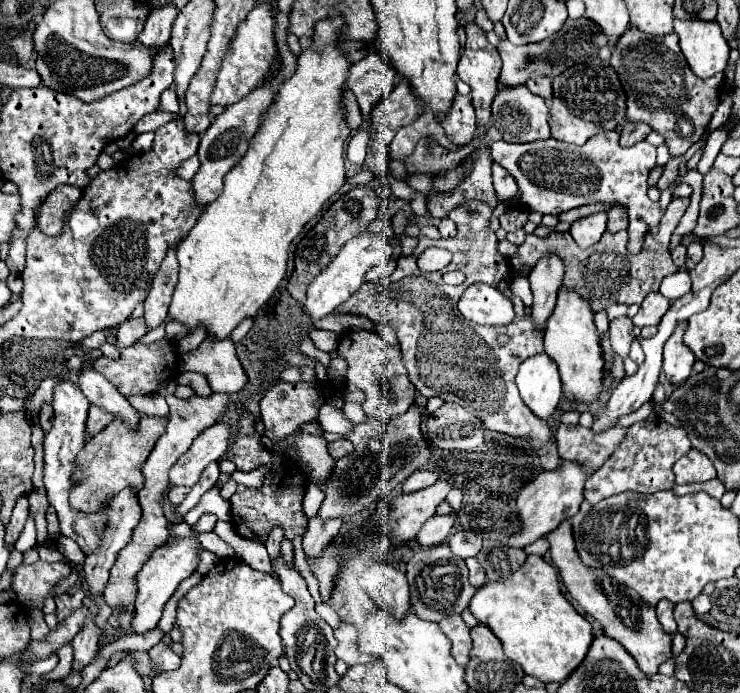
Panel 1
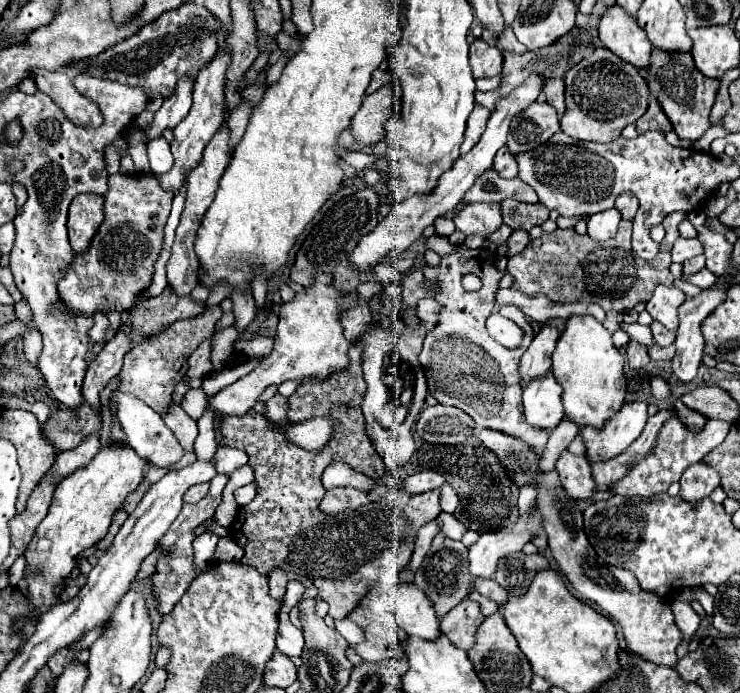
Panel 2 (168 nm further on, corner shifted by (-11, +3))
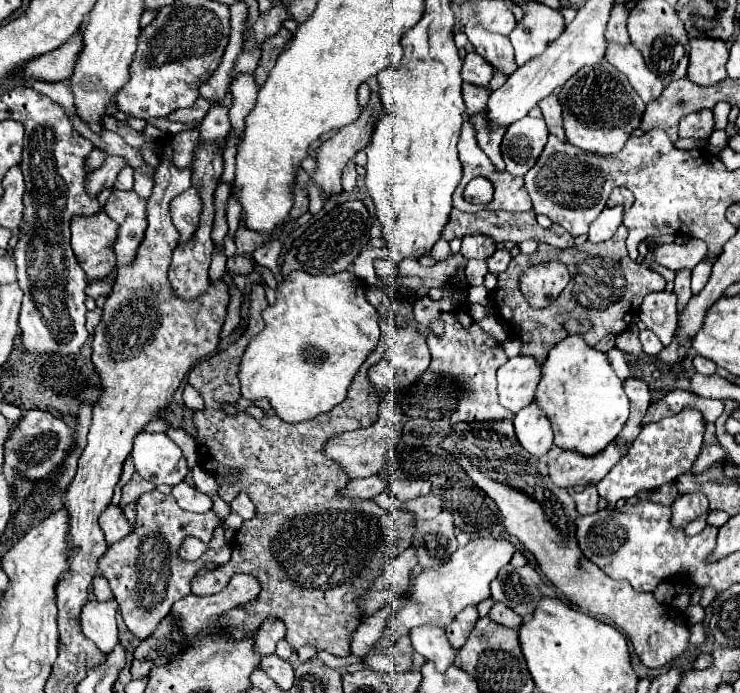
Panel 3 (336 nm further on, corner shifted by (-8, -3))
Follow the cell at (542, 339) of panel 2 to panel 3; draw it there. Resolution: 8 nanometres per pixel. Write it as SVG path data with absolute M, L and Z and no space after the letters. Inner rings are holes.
M512 357L498 369L498 395L500 403L518 413L534 401L540 383L542 363L534 357Z

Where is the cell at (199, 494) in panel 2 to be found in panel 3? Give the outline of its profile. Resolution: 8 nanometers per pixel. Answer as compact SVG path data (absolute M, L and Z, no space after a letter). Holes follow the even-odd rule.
M186 481L174 485L172 495L176 497L178 505L180 505L184 511L204 513L204 511L210 511L210 509L212 509L212 499L206 497L206 495L202 495L194 485L190 485L190 483L186 483Z

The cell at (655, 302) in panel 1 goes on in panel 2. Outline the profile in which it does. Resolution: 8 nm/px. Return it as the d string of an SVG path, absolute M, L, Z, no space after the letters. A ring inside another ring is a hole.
M657 285L653 297L647 301L647 313L663 323L669 331L677 329L677 309L679 305L685 301L685 293L675 289L675 287L667 287L667 285Z

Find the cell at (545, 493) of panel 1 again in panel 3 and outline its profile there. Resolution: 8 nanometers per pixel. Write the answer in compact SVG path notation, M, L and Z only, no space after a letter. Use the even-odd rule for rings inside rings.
M478 537L472 539L466 547L458 547L452 553L452 559L438 569L422 571L412 587L412 595L406 603L400 603L398 611L386 625L382 639L376 643L374 649L390 649L400 635L408 635L408 631L416 625L432 623L438 627L448 627L448 623L468 605L478 605L480 601L490 597L490 583L496 579L498 571L510 563L514 555L514 545L508 539L494 539L494 537Z

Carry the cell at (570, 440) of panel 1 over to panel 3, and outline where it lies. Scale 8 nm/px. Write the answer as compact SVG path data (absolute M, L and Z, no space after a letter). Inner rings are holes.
M682 409L672 417L644 425L636 441L630 445L630 451L612 467L612 471L602 481L596 483L600 497L614 505L618 499L634 497L642 489L658 489L660 485L672 483L678 475L692 467L696 455L700 453L702 437L704 419L696 409Z

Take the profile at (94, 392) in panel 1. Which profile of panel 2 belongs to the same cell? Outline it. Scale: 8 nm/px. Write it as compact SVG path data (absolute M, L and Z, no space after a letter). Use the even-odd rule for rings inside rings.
M115 393L115 403L117 403L119 421L129 439L129 445L135 449L139 457L147 459L149 465L169 469L183 457L183 447L179 445L177 437L151 407L147 407L143 401L139 401L135 395L129 395L129 393Z

